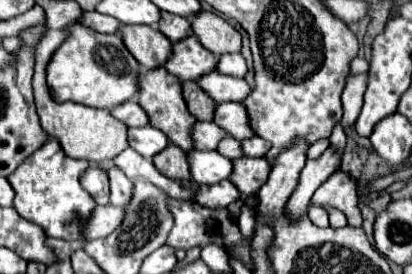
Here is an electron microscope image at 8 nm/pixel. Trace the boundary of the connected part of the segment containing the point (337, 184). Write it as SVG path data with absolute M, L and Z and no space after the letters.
M337 171L335 175L331 175L313 195L311 205L315 207L333 207L345 213L347 217L347 225L349 227L361 227L363 225L363 217L361 217L361 209L357 193L355 193L355 179L351 179L347 173Z

